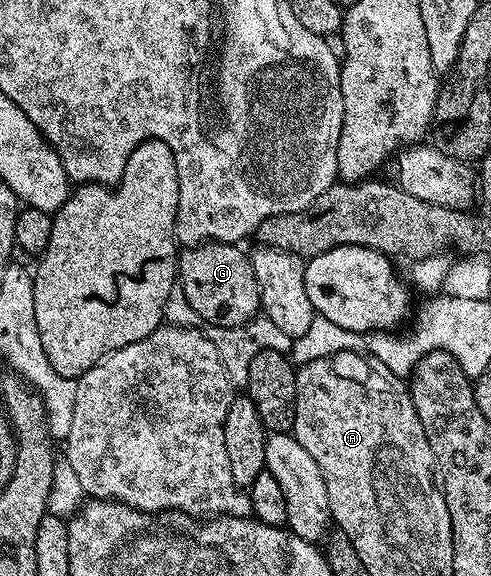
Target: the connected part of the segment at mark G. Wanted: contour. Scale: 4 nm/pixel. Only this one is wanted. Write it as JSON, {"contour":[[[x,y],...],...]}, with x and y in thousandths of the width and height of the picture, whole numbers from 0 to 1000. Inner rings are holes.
{"contour":[[[415,418],[363,441],[360,493],[375,505],[405,559],[458,571],[491,571],[527,549],[534,521],[507,444],[466,418]]]}

